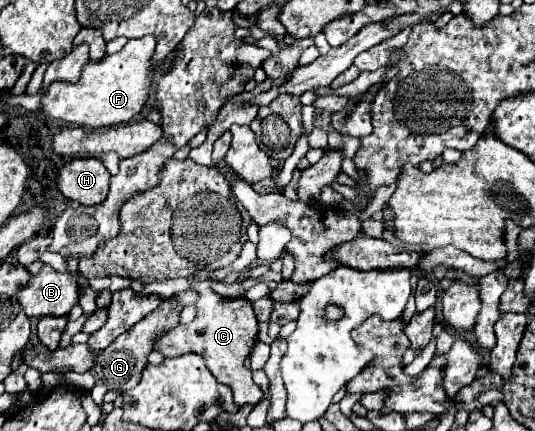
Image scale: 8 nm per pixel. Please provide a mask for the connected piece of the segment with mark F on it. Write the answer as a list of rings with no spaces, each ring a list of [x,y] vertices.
[[[144,36],[138,40],[128,40],[126,46],[102,60],[88,60],[82,66],[80,80],[74,82],[52,82],[46,92],[42,92],[40,112],[50,118],[60,118],[64,122],[74,122],[78,126],[116,126],[120,122],[132,120],[146,104],[148,88],[152,84],[148,70],[150,58],[154,54],[154,36]]]

